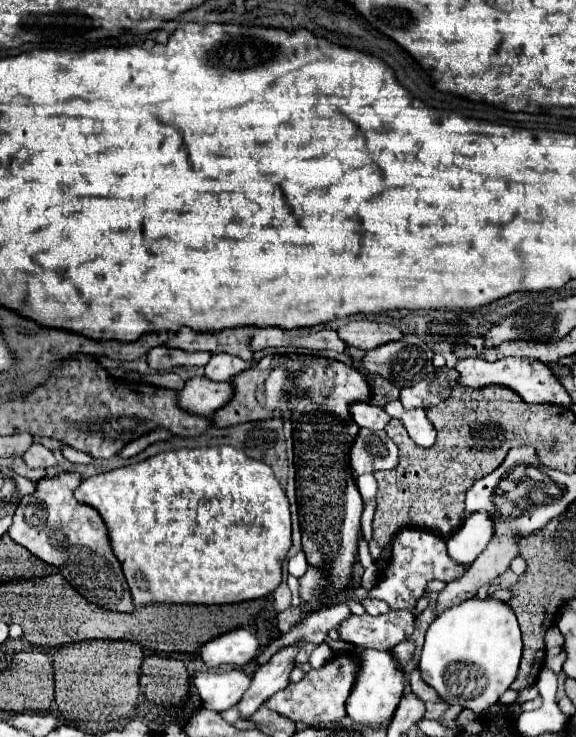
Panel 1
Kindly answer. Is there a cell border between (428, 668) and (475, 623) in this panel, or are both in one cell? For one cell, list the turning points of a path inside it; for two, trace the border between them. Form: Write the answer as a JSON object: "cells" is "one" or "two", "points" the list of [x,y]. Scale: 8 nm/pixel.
{"cells":"one","points":[[455,650]]}

